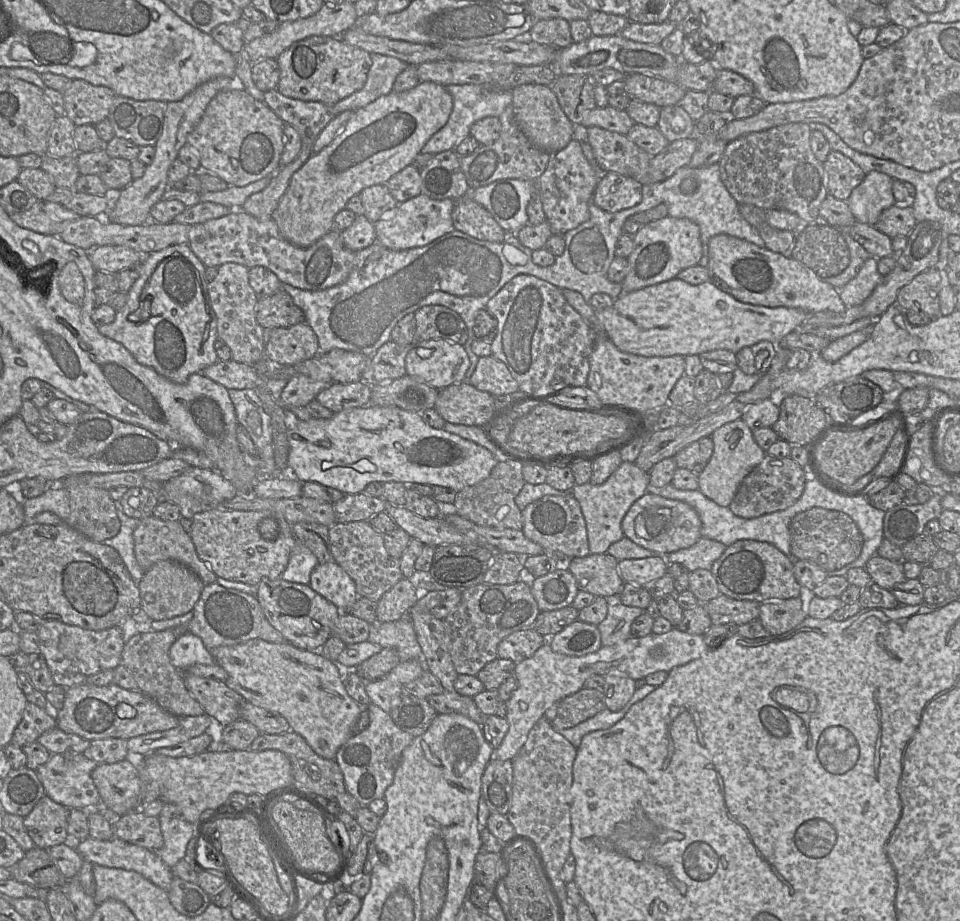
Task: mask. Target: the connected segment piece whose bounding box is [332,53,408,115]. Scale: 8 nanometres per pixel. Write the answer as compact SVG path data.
M370 53L370 55L372 64L365 85L362 89L332 105L336 115L347 110L355 111L389 94L398 74L408 66L404 61L392 56L377 53Z

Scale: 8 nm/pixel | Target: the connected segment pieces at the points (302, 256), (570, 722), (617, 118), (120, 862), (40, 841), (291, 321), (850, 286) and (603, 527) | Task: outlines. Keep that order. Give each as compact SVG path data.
M232 209L220 218L191 226L188 245L205 267L219 267L225 263L237 263L247 268L262 266L275 273L282 283L302 290L324 290L344 282L354 266L357 253L344 246L341 231L337 229L332 229L309 247L297 247L281 235L273 218L261 220L241 209Z
M583 687L560 701L552 725L557 732L569 729L594 717L605 708L605 697L601 690Z
M610 105L595 107L583 113L582 122L586 128L598 126L603 129L627 135L635 122L626 110L618 110Z
M88 837L73 843L83 860L94 865L138 872L166 892L170 890L173 871L154 851L117 837L108 841Z
M44 796L24 817L24 826L35 847L49 849L69 843L67 832L70 809Z
M283 289L261 297L256 305L257 322L265 329L286 328L305 322L305 315Z
M874 256L867 258L857 275L838 289L846 307L861 304L880 282L882 275L878 271L877 261L878 259Z
M622 462L621 465L600 484L590 482L577 485L571 489L571 495L577 500L583 514L589 551L592 554L607 553L614 542L623 538L622 520L631 505L649 491L649 473L640 469L632 462Z

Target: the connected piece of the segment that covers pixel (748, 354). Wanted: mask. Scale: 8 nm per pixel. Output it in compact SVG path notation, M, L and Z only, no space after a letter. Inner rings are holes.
M760 341L746 346L737 353L737 367L745 374L764 374L776 354L776 345L770 341Z

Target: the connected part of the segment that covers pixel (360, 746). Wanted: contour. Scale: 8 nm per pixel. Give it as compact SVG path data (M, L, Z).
M370 702L366 709L369 713L369 725L349 738L339 748L335 757L344 776L346 791L357 799L361 806L368 806L375 799L384 799L385 791L393 782L404 749L415 738L400 729L390 714L379 706Z

